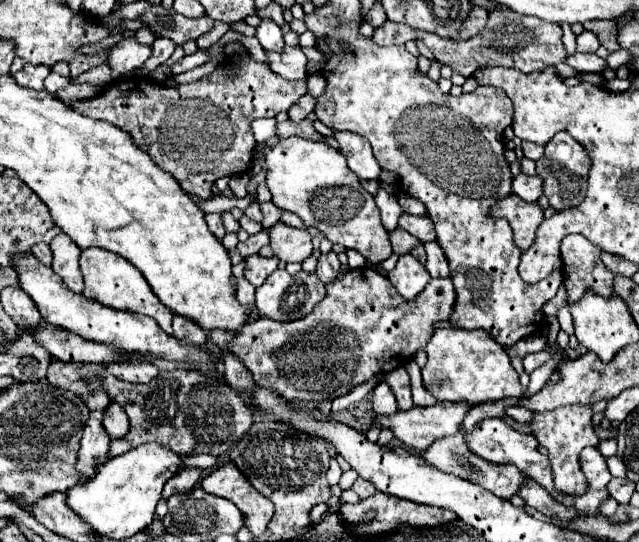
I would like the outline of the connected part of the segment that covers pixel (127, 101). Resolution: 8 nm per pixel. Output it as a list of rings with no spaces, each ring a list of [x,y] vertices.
[[[252,58],[240,60],[238,66],[240,72],[232,78],[226,78],[224,66],[218,66],[218,82],[206,76],[178,88],[134,76],[108,86],[94,100],[76,102],[72,108],[82,116],[98,118],[126,130],[150,154],[156,166],[172,174],[186,192],[208,200],[210,188],[218,178],[246,174],[250,170],[256,148],[250,130],[252,120],[274,118],[306,94],[306,80],[290,82],[278,78],[266,64]]]

